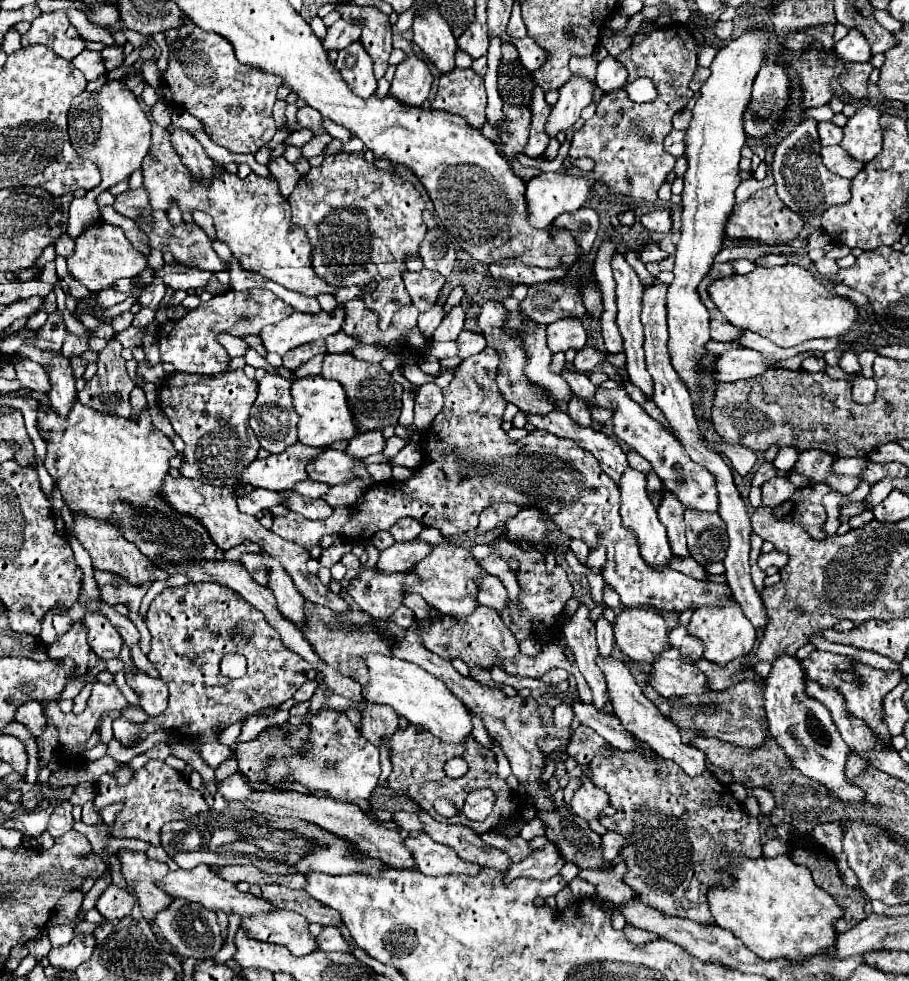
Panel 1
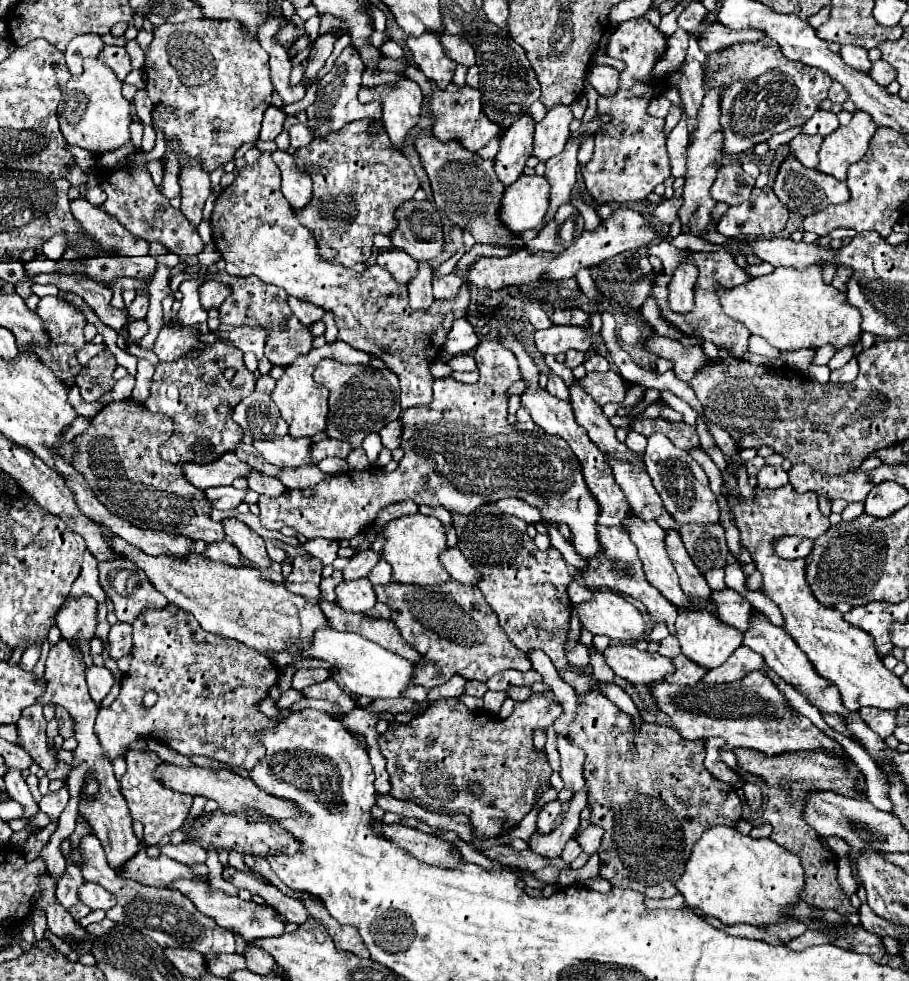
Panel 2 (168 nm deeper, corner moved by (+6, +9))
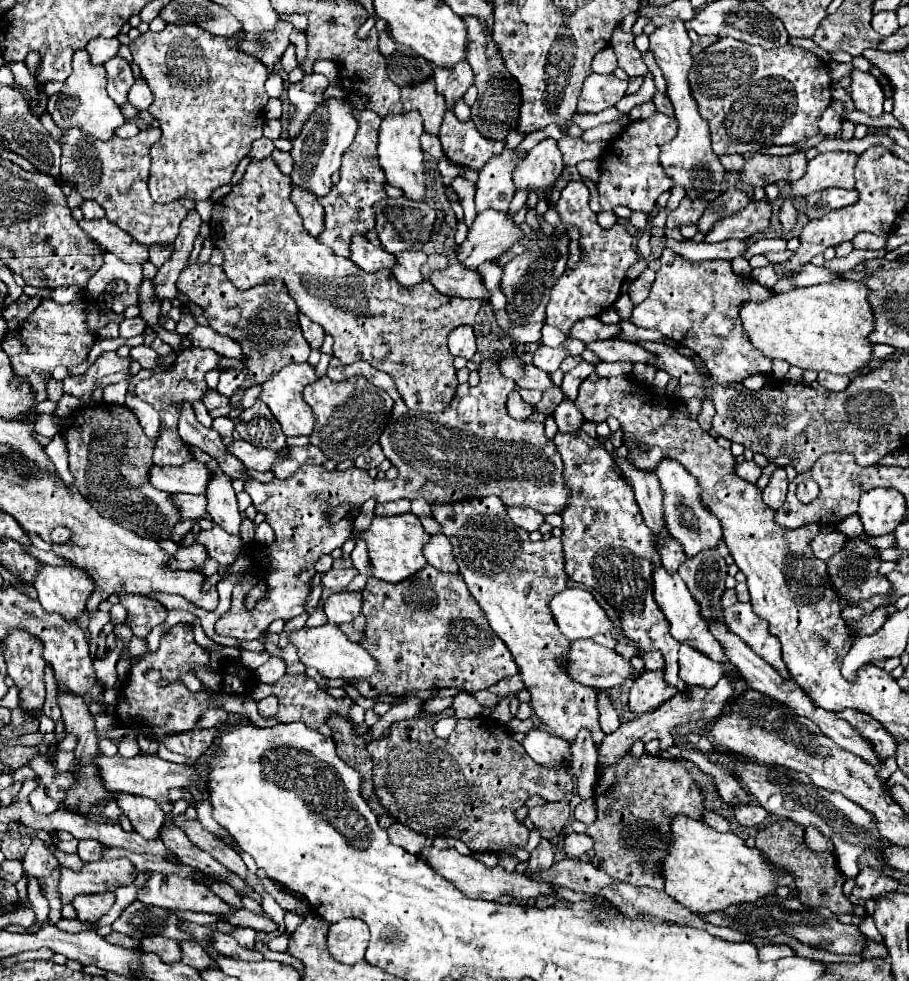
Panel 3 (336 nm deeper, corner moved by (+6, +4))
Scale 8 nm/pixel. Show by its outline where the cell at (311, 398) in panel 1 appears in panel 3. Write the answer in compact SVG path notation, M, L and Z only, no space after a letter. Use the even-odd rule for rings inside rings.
M308 362L300 364L300 366L284 366L276 376L272 376L268 382L262 384L262 394L260 400L264 404L268 404L268 408L272 410L274 418L280 422L282 432L286 436L310 436L314 430L314 422L316 418L312 418L312 410L308 410L308 404L302 398L302 388L310 382L314 382L316 376L316 368Z

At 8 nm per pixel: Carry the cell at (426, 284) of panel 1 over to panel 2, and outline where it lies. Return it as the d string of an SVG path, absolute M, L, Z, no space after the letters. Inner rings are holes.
M390 247L390 249L378 249L378 257L376 263L390 271L396 281L400 281L402 285L408 283L408 277L412 277L412 273L416 273L416 261L412 257L408 257L408 253L404 253L398 247Z

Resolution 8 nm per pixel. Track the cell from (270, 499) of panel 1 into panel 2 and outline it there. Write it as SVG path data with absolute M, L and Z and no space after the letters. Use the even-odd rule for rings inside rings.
M210 487L204 489L204 497L208 497L212 509L236 509L244 499L244 489L228 487Z

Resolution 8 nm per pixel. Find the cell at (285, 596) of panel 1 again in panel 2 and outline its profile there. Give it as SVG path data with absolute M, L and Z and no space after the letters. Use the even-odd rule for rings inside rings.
M234 517L222 519L222 525L224 525L224 533L226 533L228 541L232 541L232 545L238 547L238 551L244 557L248 557L256 567L266 571L272 565L272 561L266 553L266 547L264 547L264 539L256 531L252 531L248 525L244 525L242 521L238 521Z

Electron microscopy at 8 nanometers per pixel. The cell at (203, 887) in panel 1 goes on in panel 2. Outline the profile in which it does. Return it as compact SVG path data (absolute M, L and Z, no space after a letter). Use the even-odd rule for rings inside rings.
M144 845L138 849L138 853L128 859L126 863L122 863L116 873L124 879L132 879L132 881L138 881L142 885L152 885L152 887L166 887L168 883L184 877L184 879L194 879L194 881L200 881L192 869L188 865L182 865L178 861L172 861L164 855L156 857L156 859L150 859L146 855L146 849Z

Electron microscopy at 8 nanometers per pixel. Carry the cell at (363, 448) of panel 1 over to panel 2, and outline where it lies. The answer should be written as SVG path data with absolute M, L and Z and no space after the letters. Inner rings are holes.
M324 439L320 443L312 443L312 463L318 465L324 457L342 457L346 459L350 453L350 445L336 439Z

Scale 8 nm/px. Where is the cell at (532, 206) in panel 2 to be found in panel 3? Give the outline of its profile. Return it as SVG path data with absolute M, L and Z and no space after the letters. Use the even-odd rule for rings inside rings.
M486 210L484 214L476 216L466 242L458 250L458 260L470 268L476 268L484 260L498 258L524 236L526 234L516 224L514 214Z

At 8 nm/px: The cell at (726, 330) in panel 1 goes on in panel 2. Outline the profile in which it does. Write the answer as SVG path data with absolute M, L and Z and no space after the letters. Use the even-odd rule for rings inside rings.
M660 241L658 245L652 245L648 249L648 255L658 255L662 259L662 263L664 263L664 279L656 279L654 281L654 289L652 289L652 297L658 303L662 319L668 321L670 325L674 325L684 335L700 337L700 339L710 339L718 349L726 349L730 359L746 361L750 333L748 333L748 329L740 321L728 317L720 309L720 301L718 301L718 287L722 287L722 289L734 289L736 285L742 285L742 283L746 283L750 279L750 275L746 275L746 271L740 269L734 263L734 257L728 257L728 253L724 253L724 251L716 251L716 253L686 253L686 251L680 251L680 249L676 249L674 245L670 245L666 241ZM686 255L692 257L694 265L698 267L698 281L694 285L694 307L688 313L674 313L670 309L670 305L668 305L668 289L666 287L670 283L672 273L682 265L682 261L686 259Z

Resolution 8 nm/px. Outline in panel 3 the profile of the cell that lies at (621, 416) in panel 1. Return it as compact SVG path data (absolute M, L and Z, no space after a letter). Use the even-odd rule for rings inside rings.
M662 458L654 474L658 476L664 494L664 522L668 532L682 544L686 556L690 558L706 548L714 548L722 538L720 520L700 502L700 482L696 482L696 478L692 478L692 474L688 474L680 462L670 458Z

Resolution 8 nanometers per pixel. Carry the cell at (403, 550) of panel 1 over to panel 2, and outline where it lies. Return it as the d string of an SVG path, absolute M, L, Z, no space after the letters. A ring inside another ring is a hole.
M366 549L362 553L356 553L350 563L342 569L342 579L344 581L352 581L352 579L360 579L366 577L370 573L370 569L380 561L380 555L376 555L372 549Z

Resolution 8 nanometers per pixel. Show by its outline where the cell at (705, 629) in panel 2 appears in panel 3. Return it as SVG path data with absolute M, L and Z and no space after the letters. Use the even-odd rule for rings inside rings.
M688 642L680 644L680 678L688 686L704 686L712 688L724 674L724 666L712 662L710 658L704 658L700 650L692 650Z

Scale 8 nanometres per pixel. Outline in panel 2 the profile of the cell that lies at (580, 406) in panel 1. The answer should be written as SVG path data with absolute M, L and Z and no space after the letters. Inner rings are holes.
M550 375L548 377L548 385L546 385L546 391L550 393L550 395L554 395L554 397L558 397L558 399L568 399L568 387L564 385L564 381L558 377L558 375Z

